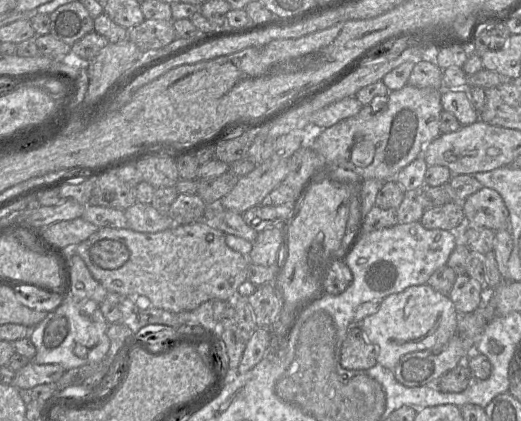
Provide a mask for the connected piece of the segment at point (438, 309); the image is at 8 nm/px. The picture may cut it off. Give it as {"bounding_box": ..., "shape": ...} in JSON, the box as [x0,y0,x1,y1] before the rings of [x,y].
{"bounding_box":[359,284,459,370],"shape":[[[428,284],[410,286],[384,298],[375,314],[359,324],[367,340],[376,348],[377,363],[393,370],[405,354],[440,347],[447,343],[457,328],[459,313],[449,296]]]}

